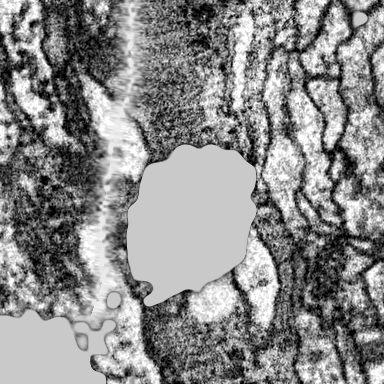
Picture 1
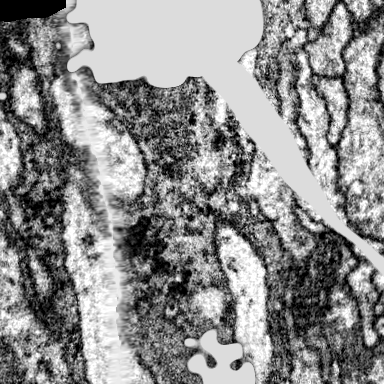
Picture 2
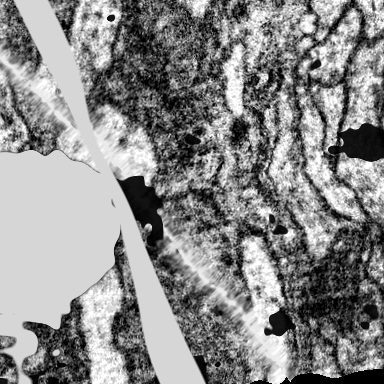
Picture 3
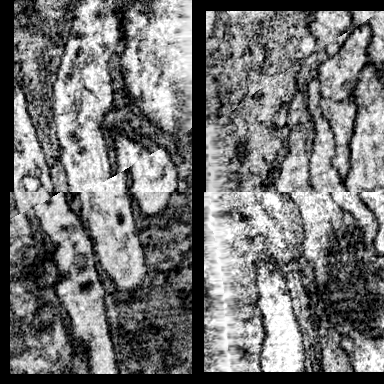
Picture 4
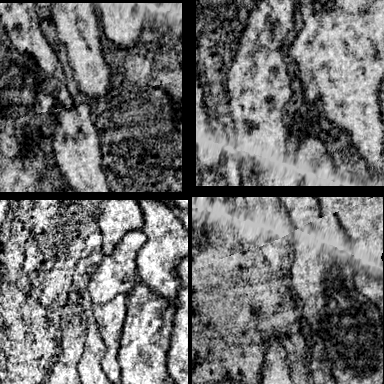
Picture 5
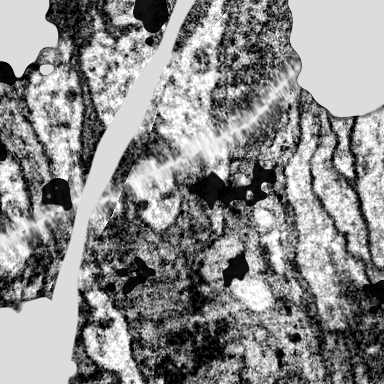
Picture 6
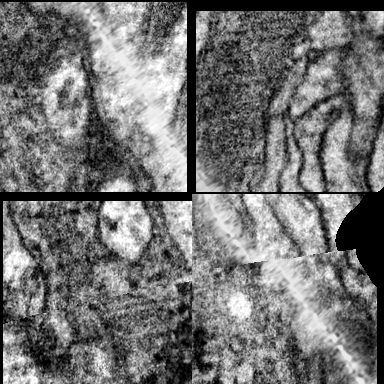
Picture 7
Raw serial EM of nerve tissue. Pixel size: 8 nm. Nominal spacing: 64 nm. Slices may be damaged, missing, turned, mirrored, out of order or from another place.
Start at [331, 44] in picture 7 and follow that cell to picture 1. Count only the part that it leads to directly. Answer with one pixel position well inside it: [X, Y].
[313, 0]

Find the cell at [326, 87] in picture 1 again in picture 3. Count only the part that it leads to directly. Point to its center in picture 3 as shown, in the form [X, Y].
[330, 100]

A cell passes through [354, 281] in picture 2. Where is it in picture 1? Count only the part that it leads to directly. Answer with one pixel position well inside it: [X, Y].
[380, 278]

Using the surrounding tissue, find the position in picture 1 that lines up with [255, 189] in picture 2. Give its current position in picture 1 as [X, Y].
[267, 180]

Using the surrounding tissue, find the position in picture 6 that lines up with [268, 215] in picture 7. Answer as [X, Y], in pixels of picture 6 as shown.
[309, 207]

